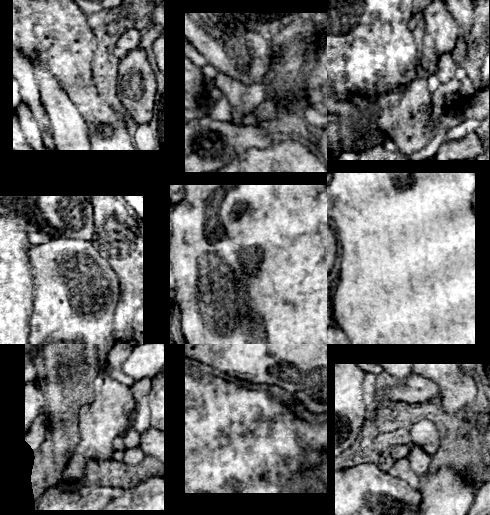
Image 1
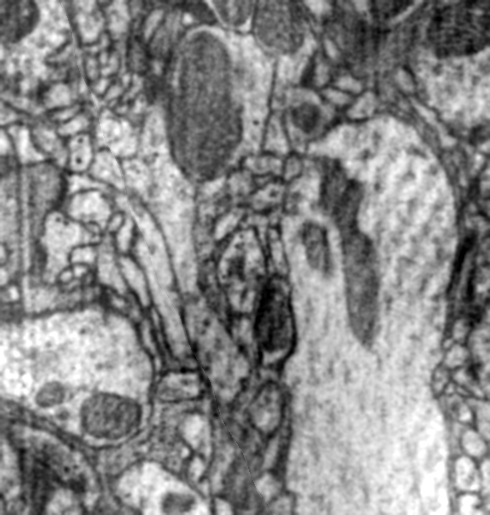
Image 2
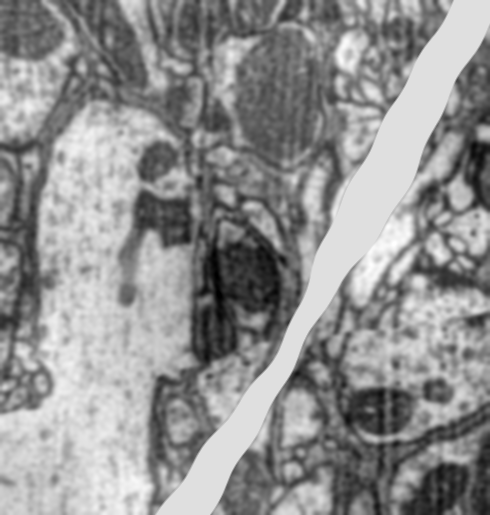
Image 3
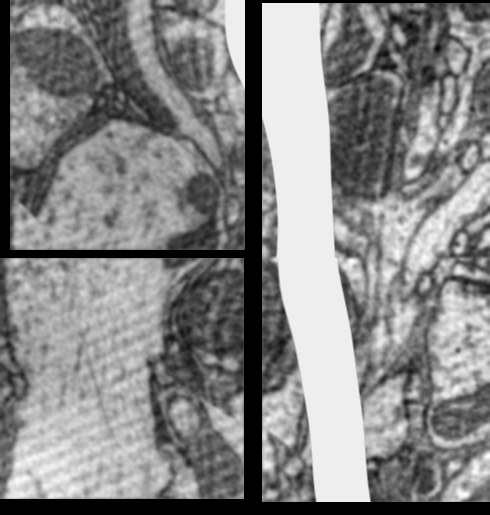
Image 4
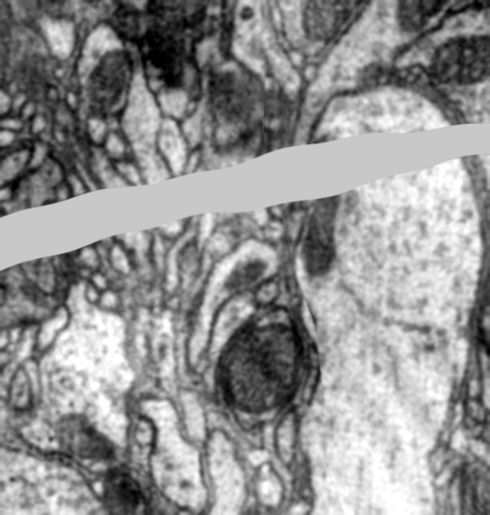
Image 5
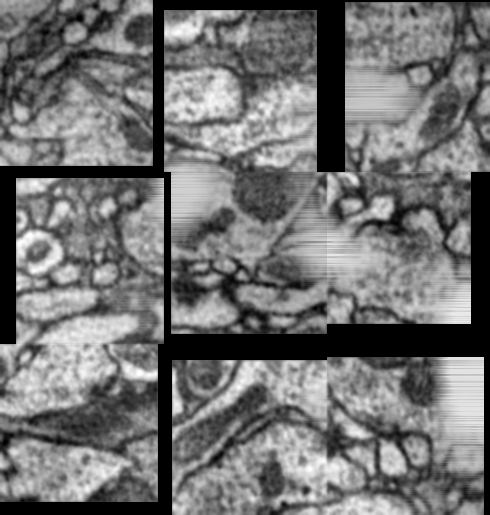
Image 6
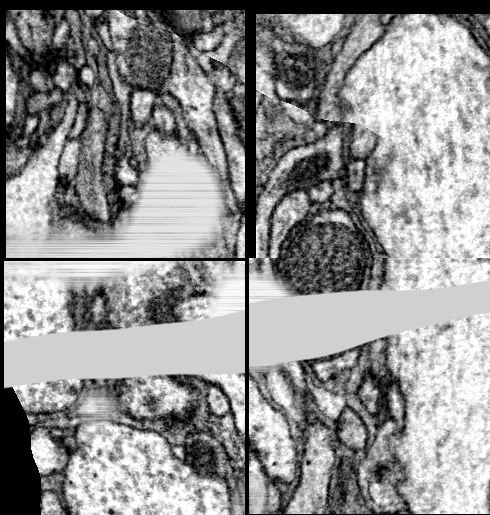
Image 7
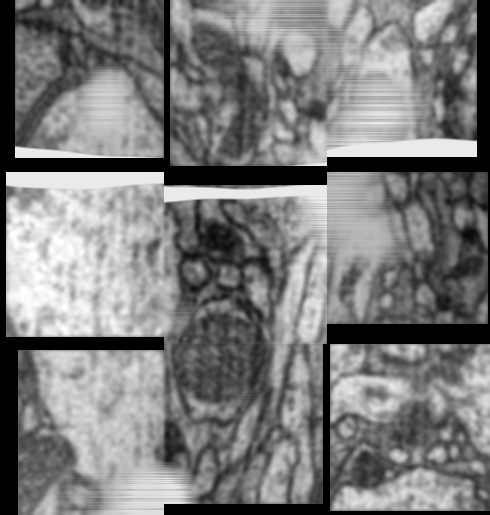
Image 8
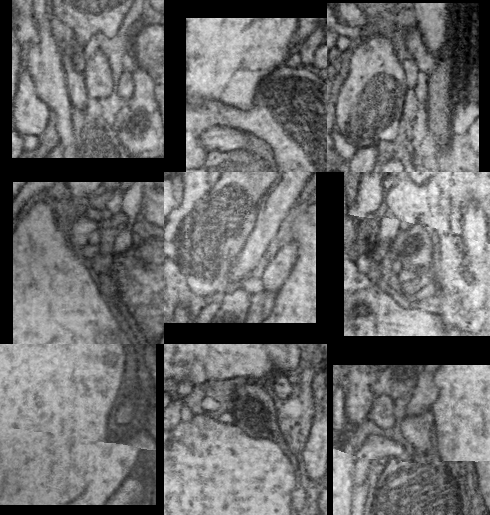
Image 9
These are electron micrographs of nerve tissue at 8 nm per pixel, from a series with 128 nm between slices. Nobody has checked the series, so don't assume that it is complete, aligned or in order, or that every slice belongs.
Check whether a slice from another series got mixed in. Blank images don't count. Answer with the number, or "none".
6

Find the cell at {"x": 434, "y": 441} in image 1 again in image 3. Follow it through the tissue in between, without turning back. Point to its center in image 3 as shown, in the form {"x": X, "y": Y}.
{"x": 302, "y": 420}

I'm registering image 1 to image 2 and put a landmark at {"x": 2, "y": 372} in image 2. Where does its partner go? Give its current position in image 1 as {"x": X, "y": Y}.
{"x": 227, "y": 351}

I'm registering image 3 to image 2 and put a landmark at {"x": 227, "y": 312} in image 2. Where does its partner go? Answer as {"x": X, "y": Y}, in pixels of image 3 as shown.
{"x": 266, "y": 317}

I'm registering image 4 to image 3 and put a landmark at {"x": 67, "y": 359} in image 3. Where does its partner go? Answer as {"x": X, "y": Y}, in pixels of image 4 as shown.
{"x": 41, "y": 358}

